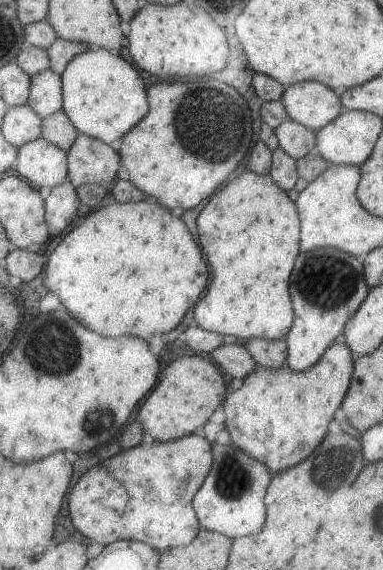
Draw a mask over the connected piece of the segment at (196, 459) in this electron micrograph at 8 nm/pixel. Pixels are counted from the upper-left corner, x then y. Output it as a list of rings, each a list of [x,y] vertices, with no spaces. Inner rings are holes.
[[[199,432],[179,440],[154,440],[151,444],[145,442],[131,450],[123,448],[123,452],[119,452],[115,458],[103,460],[99,466],[83,473],[83,478],[72,488],[69,512],[73,525],[84,536],[103,545],[120,540],[134,540],[149,543],[153,548],[164,551],[191,544],[203,527],[193,508],[193,500],[212,471],[212,450],[211,442]]]

